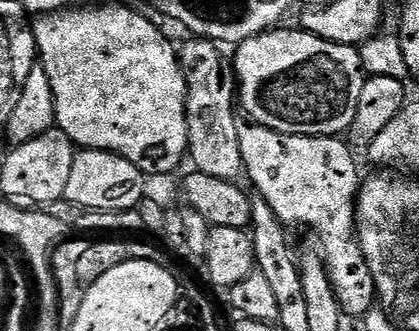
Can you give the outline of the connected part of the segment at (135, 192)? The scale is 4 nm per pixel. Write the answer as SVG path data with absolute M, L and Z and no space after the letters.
M90 148L74 155L64 199L91 212L122 212L128 208L137 208L146 199L145 183L145 173L127 162L127 158L116 156L114 152L100 152Z

